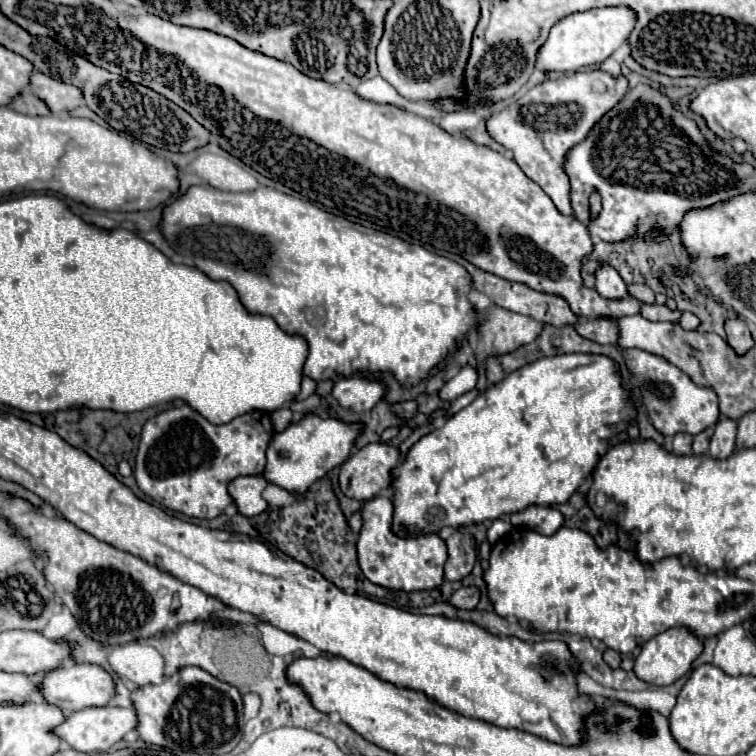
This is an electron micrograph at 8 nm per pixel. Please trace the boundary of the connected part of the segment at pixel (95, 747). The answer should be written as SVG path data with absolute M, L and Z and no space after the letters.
M104 706L104 708L86 708L80 712L70 712L66 716L66 722L56 728L56 734L72 748L94 754L94 752L110 750L116 742L120 742L134 728L136 728L136 710L134 708Z

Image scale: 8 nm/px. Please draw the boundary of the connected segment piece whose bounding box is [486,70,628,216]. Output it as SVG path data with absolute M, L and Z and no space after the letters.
M602 70L564 74L536 84L508 108L492 112L486 118L486 132L514 154L514 162L524 170L524 174L552 198L562 214L568 216L572 214L570 184L562 170L566 152L582 142L592 126L614 108L626 92L628 80L622 74L618 78Z

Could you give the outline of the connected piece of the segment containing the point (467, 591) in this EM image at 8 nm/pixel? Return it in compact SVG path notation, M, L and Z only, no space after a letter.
M468 586L468 588L460 588L452 594L450 602L456 606L456 608L466 608L466 610L472 610L476 608L476 604L480 602L480 590L476 586Z

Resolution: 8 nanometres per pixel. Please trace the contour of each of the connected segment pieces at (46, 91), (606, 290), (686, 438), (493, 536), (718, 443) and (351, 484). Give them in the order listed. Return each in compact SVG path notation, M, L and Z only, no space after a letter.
M34 70L28 86L48 106L48 110L52 114L58 114L64 110L70 112L82 104L82 92L76 86L64 84L62 80L54 80L50 76L44 76L42 72Z
M606 262L596 272L596 290L598 290L600 296L604 296L608 300L618 300L618 298L626 298L628 296L628 288L626 288L624 280Z
M676 434L672 442L672 454L688 456L692 452L692 436L690 434Z
M494 520L490 526L488 526L488 532L486 532L486 536L488 536L488 542L490 544L494 544L500 536L504 536L508 530L512 528L512 524L510 522L500 522L500 520Z
M722 418L714 428L708 454L716 460L726 460L734 452L734 440L736 440L736 422L730 418Z
M382 442L360 448L340 466L342 492L360 502L374 498L380 490L392 484L392 470L398 466L398 458L398 448Z

